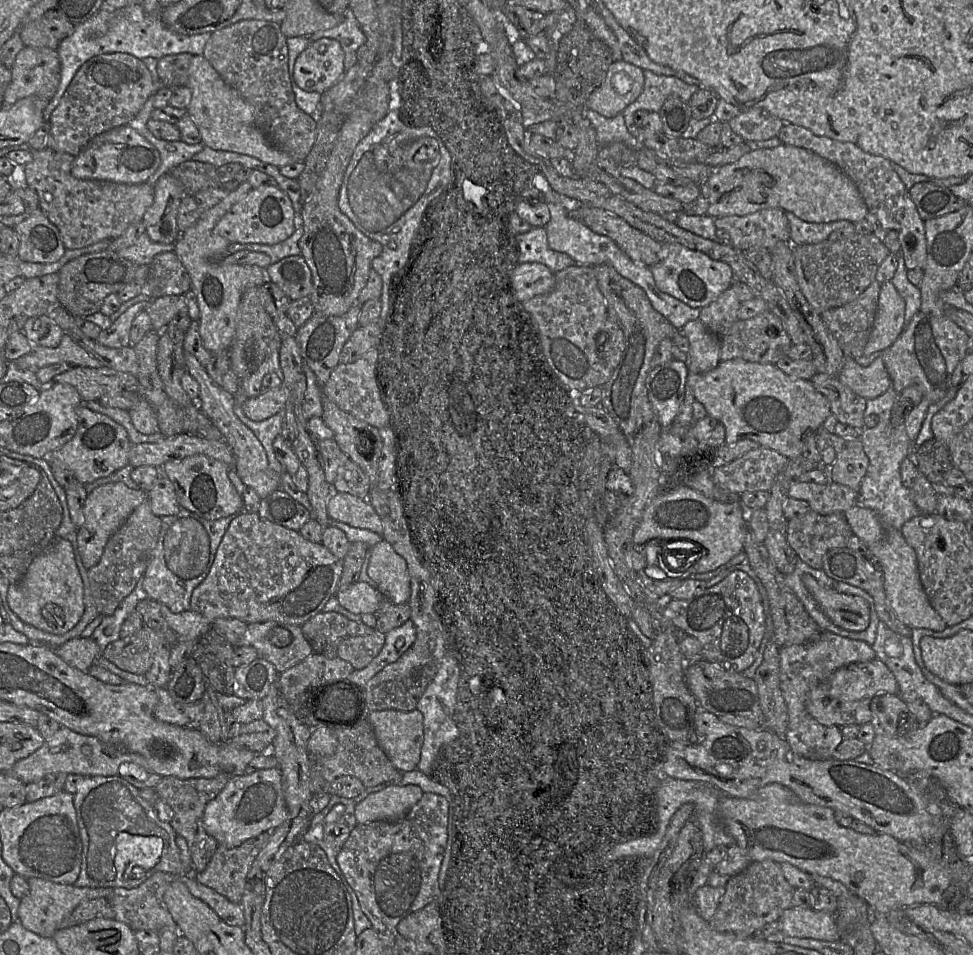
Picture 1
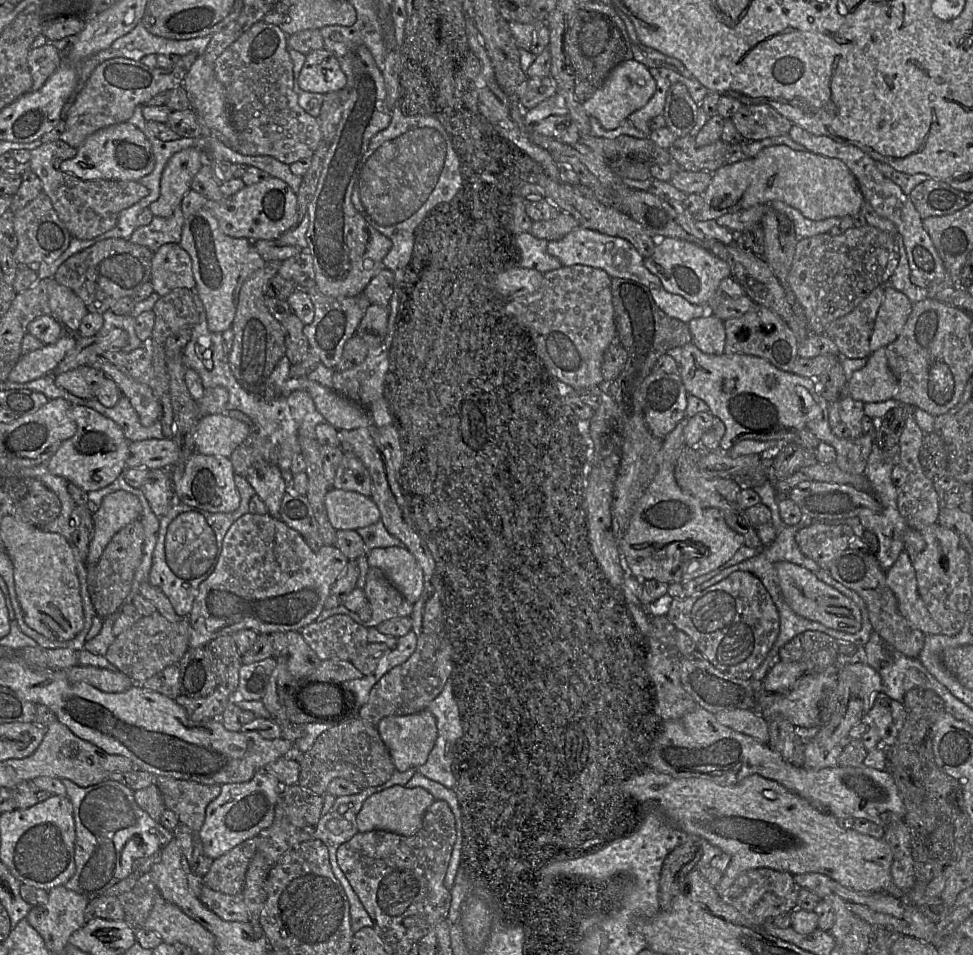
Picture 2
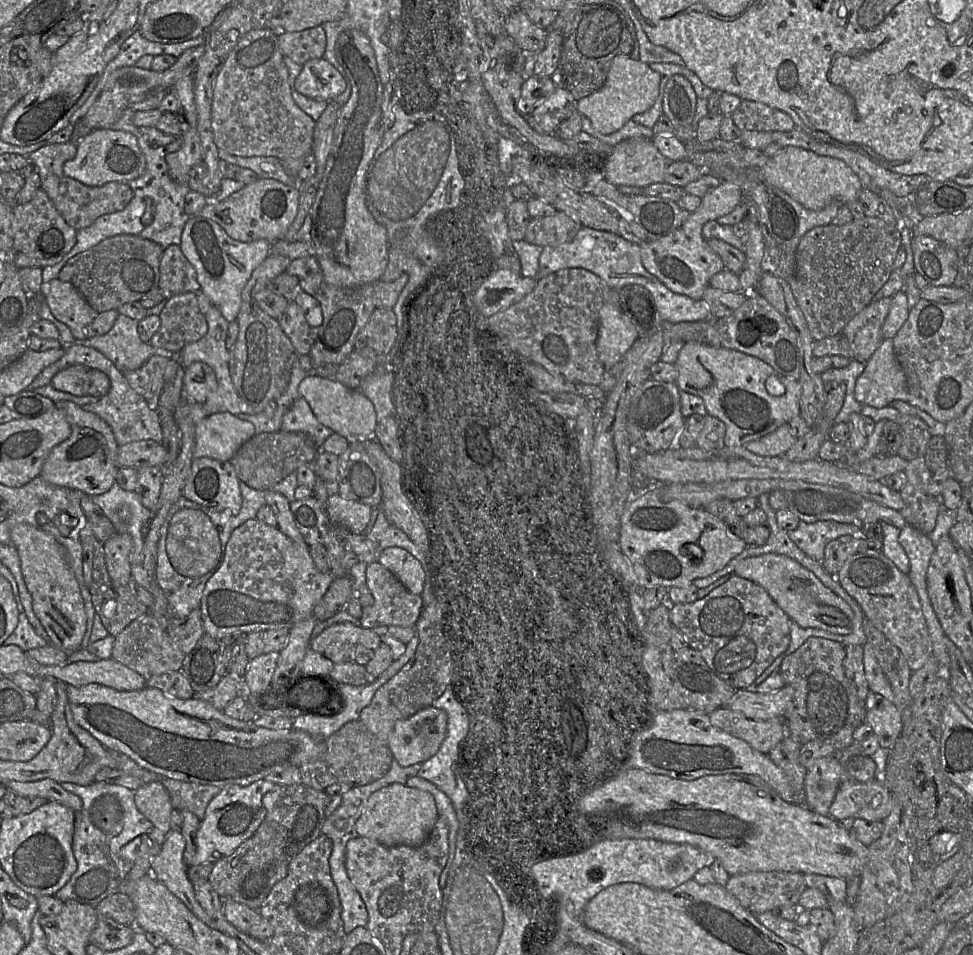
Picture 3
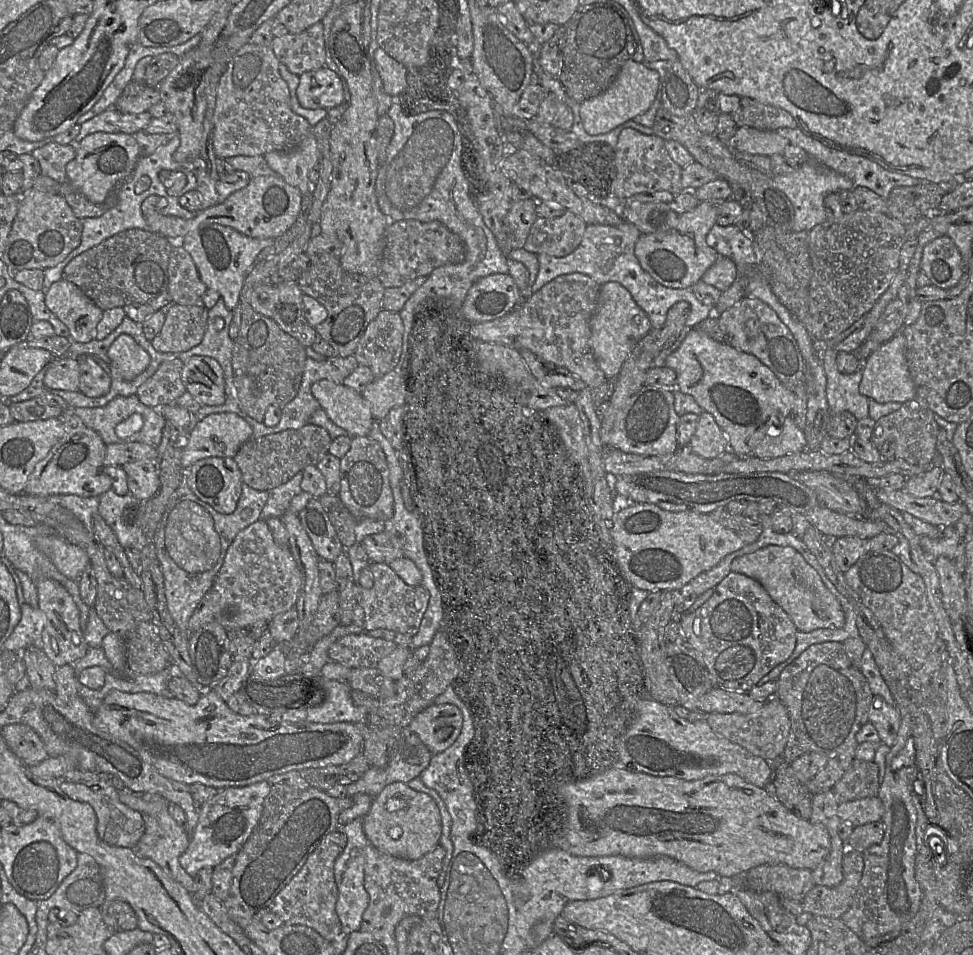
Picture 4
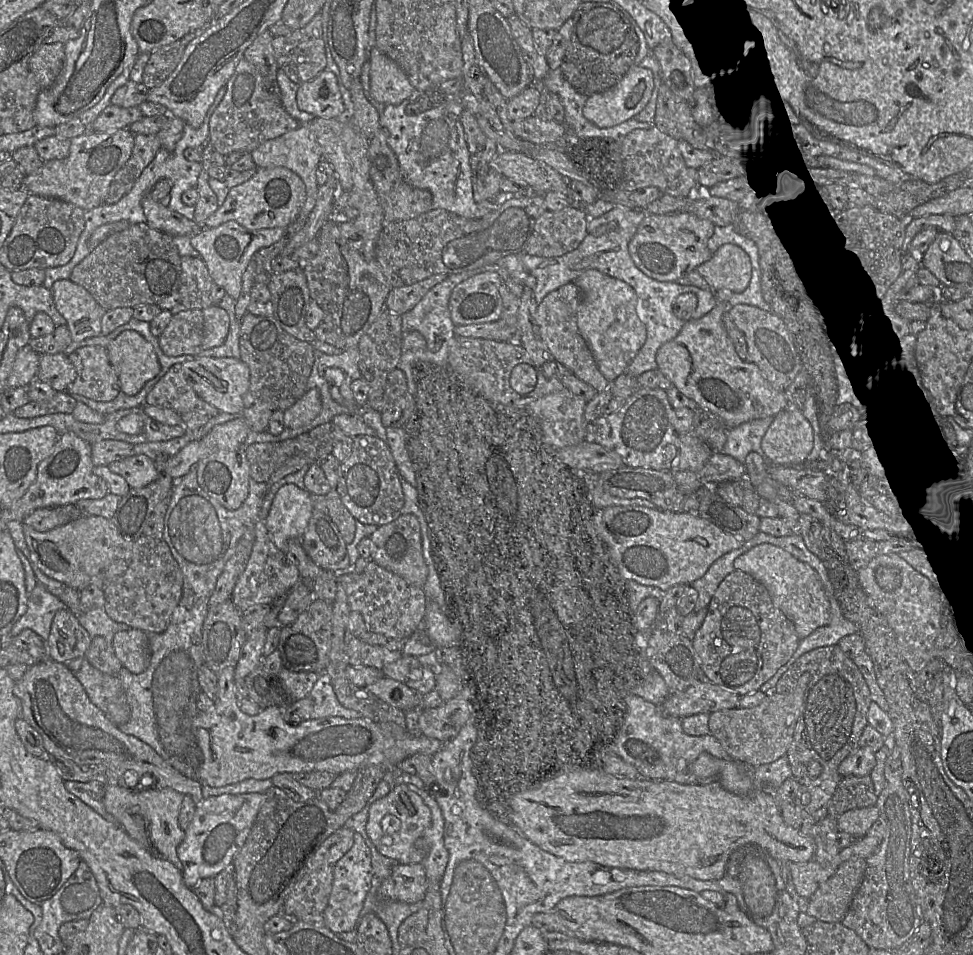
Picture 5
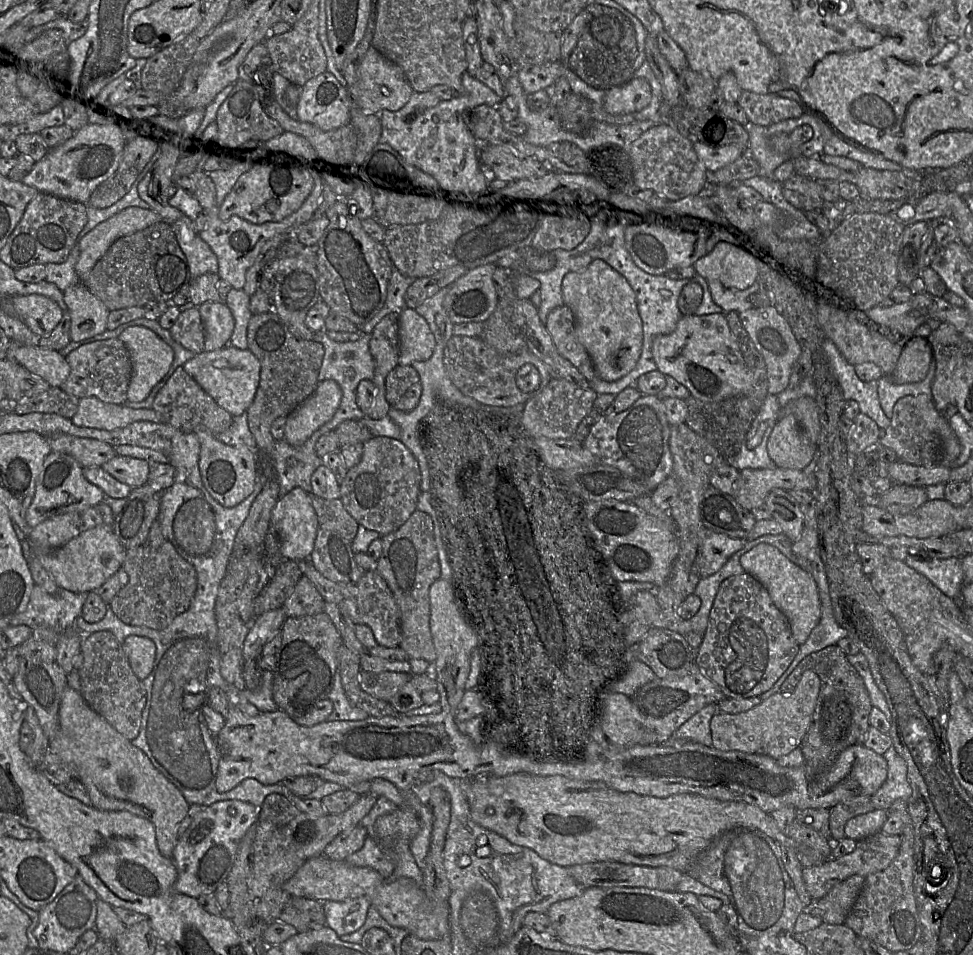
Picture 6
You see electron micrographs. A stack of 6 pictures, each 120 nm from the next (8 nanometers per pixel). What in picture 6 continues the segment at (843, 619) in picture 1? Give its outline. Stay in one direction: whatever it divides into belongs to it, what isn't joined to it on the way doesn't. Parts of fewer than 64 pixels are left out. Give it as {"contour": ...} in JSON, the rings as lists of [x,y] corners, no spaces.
{"contour":[[[761,543],[740,557],[744,571],[755,577],[767,589],[775,606],[787,617],[792,635],[798,645],[803,644],[821,618],[821,605],[813,577],[792,563],[777,548]]]}

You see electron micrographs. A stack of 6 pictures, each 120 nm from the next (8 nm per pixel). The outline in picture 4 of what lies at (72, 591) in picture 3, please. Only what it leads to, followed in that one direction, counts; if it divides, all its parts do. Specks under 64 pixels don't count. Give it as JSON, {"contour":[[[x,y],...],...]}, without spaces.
{"contour":[[[46,579],[36,581],[38,608],[46,615],[42,634],[42,650],[56,667],[75,665],[87,653],[89,647],[80,625],[79,610],[69,592],[57,581]]]}

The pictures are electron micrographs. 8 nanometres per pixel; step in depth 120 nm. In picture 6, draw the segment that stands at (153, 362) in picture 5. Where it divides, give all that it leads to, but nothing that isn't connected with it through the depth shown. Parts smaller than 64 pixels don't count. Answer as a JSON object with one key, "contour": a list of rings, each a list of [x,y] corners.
{"contour":[[[143,326],[128,327],[118,338],[125,344],[132,362],[127,401],[141,402],[168,372],[174,351],[155,332]]]}

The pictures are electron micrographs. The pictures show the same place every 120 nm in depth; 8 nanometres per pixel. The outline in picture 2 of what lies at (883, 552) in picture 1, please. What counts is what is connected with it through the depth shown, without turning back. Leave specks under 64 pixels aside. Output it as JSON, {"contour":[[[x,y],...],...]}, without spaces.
{"contour":[[[904,549],[893,566],[886,571],[887,583],[895,593],[901,614],[915,628],[926,635],[941,634],[940,626],[932,619],[918,591],[918,581],[911,555]]]}

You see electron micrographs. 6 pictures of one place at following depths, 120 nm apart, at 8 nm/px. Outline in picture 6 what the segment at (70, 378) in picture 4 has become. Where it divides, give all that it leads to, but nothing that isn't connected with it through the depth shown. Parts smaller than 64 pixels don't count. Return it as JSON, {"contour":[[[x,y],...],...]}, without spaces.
{"contour":[[[21,344],[15,351],[15,361],[41,377],[50,387],[60,387],[70,374],[70,366],[59,351],[37,344]]]}

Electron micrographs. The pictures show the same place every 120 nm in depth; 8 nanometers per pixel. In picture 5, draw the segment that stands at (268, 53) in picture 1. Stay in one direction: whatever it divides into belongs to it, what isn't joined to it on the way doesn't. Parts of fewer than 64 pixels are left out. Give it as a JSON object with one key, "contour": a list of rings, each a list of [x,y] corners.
{"contour":[[[242,58],[229,81],[226,93],[214,111],[209,124],[209,143],[223,156],[240,151],[251,153],[267,140],[279,137],[300,126],[300,122],[287,113],[282,105],[278,82],[270,90],[263,75],[245,58]]]}

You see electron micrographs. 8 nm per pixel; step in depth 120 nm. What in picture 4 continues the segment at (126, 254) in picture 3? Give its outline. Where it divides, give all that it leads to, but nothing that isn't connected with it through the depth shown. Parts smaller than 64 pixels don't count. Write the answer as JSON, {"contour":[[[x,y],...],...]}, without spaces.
{"contour":[[[131,228],[117,233],[72,259],[64,268],[62,280],[78,286],[103,311],[130,304],[149,304],[169,288],[169,259],[173,246],[164,235],[150,230]]]}

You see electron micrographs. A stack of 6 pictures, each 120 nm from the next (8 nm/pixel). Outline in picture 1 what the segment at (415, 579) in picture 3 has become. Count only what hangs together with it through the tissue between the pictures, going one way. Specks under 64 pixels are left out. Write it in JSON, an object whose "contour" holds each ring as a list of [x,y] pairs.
{"contour":[[[384,539],[370,548],[368,575],[384,599],[408,603],[411,588],[406,561]]]}

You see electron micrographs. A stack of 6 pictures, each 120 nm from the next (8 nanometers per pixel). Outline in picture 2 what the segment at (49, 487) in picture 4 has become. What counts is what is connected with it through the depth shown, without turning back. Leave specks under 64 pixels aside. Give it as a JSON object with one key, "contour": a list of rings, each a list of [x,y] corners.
{"contour":[[[71,405],[69,414],[76,424],[76,432],[61,443],[46,463],[46,468],[51,474],[63,477],[86,492],[107,487],[126,470],[130,442],[113,420],[93,409],[82,405]]]}

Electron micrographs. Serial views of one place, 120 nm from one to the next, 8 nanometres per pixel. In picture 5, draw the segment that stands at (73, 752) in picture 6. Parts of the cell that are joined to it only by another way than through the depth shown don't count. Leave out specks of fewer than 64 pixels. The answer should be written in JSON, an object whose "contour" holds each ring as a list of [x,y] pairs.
{"contour":[[[144,775],[142,780],[152,783],[152,786],[144,788],[144,784],[145,787],[148,786],[145,782],[139,790],[120,785],[106,786],[105,808],[131,838],[149,850],[153,856],[171,862],[182,872],[183,866],[178,858],[177,849],[185,838],[185,831],[179,826],[178,816],[185,795],[170,788],[154,788],[152,776]]]}

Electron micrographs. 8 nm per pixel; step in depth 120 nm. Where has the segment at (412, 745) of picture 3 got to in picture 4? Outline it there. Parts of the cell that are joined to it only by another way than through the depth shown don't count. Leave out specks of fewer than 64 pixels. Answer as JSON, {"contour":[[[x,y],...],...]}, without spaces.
{"contour":[[[433,704],[417,714],[407,728],[419,737],[432,754],[438,754],[457,740],[462,724],[463,716],[457,706]]]}

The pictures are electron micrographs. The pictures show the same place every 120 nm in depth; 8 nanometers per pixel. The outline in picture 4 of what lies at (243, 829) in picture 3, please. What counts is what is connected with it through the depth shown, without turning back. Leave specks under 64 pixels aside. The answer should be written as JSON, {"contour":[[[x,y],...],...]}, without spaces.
{"contour":[[[262,781],[244,787],[228,787],[200,806],[198,824],[191,835],[188,848],[180,856],[182,868],[192,877],[202,868],[214,868],[226,858],[235,855],[259,822],[264,799],[271,790],[271,784]]]}

